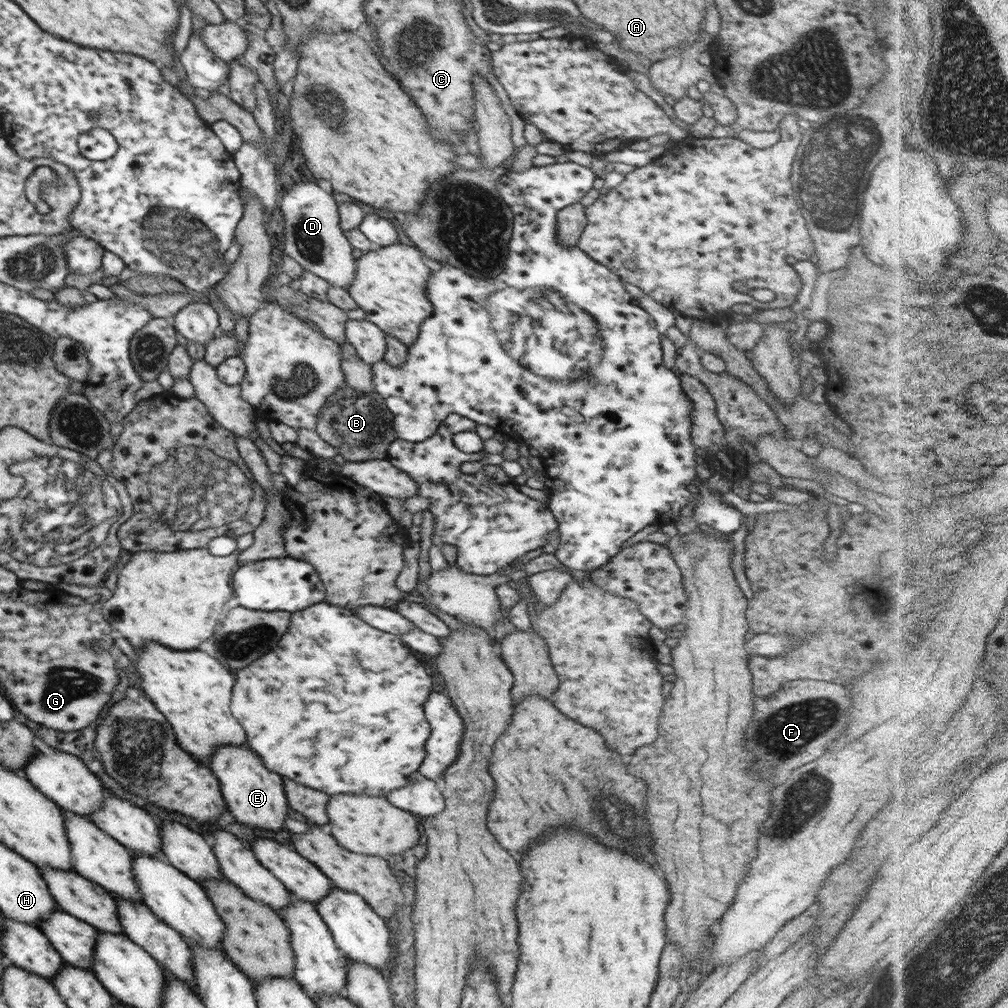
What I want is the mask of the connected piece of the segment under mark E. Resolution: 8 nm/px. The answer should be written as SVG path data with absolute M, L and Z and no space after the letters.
M218 745L210 758L210 770L214 772L221 786L221 793L227 809L238 822L251 827L278 832L285 826L285 820L292 810L287 803L283 777L265 768L260 756L240 746Z

